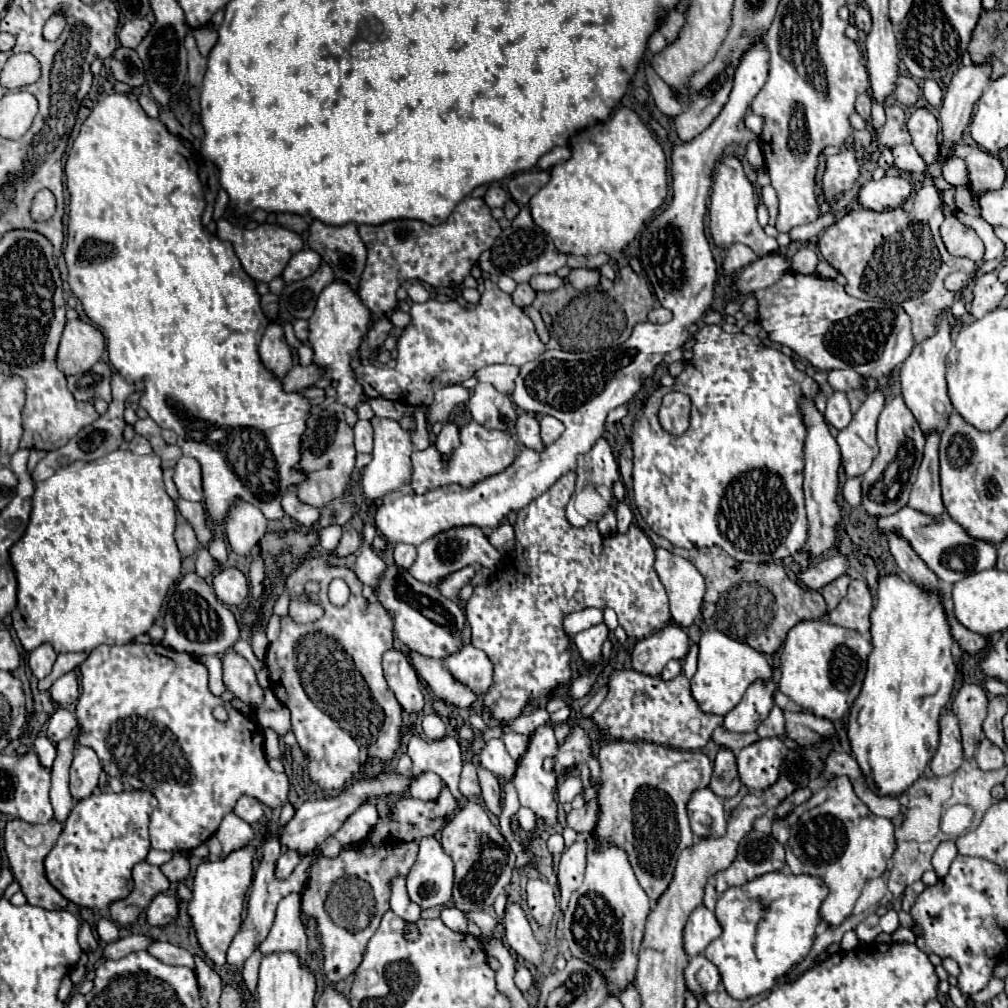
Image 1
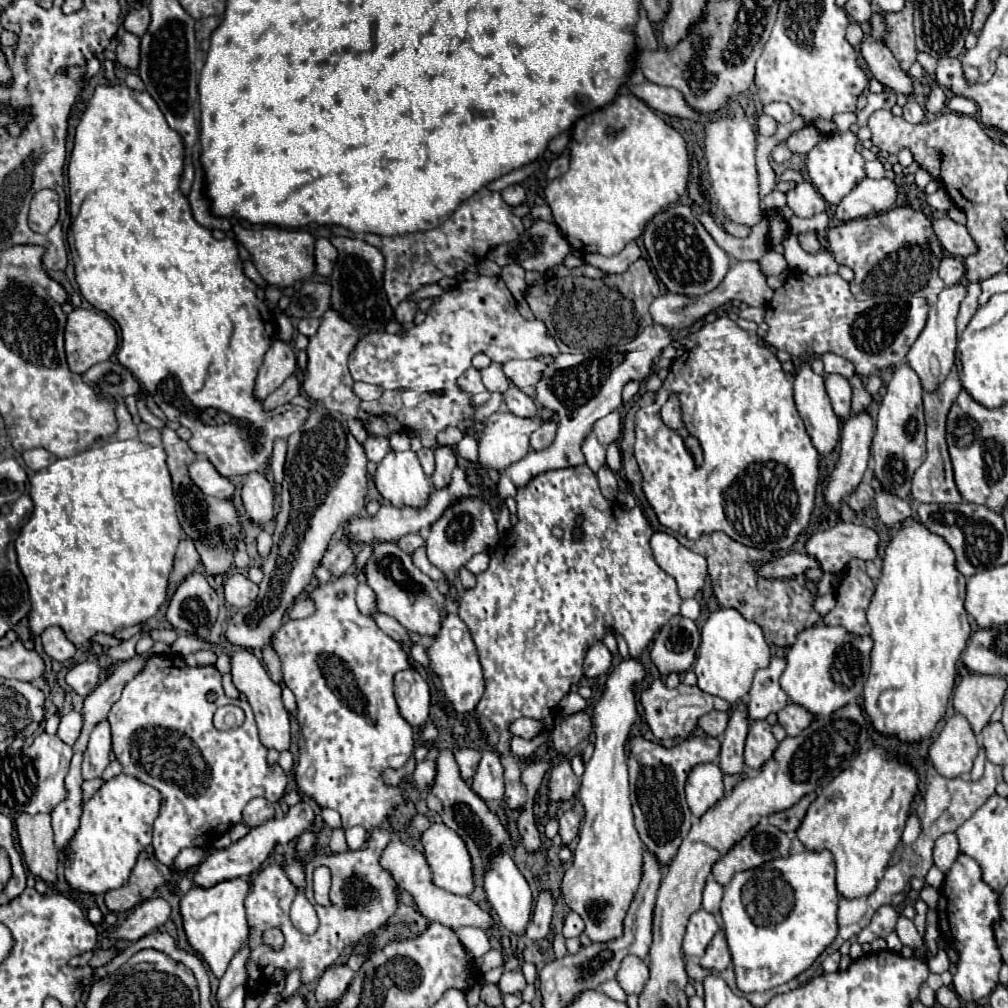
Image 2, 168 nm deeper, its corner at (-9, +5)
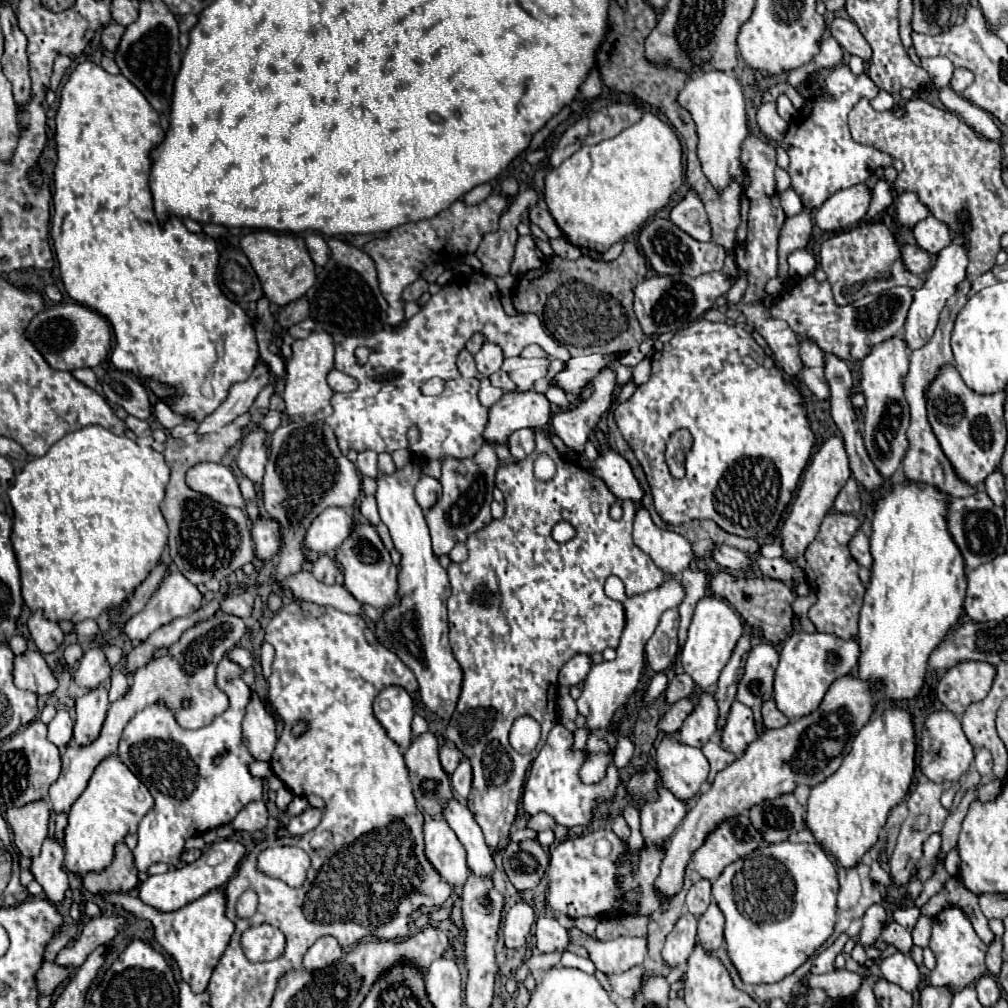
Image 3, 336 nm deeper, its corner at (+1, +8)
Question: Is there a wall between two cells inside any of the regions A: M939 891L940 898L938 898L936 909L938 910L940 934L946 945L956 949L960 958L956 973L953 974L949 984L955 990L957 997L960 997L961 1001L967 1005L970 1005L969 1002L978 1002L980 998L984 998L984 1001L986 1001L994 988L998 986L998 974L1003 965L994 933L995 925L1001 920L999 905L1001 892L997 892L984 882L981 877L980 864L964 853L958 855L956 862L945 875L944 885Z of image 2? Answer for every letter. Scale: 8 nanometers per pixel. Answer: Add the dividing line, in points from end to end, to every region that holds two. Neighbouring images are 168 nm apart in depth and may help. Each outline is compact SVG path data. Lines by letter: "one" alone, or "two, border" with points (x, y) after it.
A: one

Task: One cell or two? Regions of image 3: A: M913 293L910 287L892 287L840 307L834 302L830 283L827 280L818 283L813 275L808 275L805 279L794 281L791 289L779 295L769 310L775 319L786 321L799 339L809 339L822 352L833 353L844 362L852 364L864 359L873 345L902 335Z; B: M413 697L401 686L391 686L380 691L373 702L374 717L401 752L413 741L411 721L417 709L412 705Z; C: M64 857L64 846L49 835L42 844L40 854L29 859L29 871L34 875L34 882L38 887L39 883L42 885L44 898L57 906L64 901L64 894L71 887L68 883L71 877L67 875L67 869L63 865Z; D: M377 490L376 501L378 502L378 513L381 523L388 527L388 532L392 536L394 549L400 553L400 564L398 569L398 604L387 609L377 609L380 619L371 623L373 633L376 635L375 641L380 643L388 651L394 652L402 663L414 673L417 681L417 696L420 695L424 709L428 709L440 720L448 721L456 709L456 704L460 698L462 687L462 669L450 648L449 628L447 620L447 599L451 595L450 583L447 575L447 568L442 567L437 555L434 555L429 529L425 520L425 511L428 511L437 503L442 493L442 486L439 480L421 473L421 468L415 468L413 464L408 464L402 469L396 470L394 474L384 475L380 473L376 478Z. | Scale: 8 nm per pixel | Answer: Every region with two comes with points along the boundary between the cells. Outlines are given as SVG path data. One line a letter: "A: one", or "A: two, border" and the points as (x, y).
A: one
B: one
C: one
D: two, border (423, 475), (417, 480), (415, 485), (414, 498), (424, 512)

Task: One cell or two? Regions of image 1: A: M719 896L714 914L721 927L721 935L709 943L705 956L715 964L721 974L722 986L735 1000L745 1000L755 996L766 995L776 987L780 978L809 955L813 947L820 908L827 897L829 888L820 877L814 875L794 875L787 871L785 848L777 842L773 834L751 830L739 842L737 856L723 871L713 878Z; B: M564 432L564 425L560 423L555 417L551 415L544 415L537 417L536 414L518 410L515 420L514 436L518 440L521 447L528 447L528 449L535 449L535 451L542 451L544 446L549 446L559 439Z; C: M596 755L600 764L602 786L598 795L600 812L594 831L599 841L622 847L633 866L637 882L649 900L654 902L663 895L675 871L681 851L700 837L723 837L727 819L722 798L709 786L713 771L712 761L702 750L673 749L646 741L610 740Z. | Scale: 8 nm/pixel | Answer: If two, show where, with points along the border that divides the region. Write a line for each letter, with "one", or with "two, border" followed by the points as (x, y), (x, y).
A: two, border (786, 871), (773, 870), (765, 872), (741, 885), (730, 886), (719, 897)
B: two, border (539, 417), (537, 420), (539, 437), (544, 445)
C: two, border (707, 787), (694, 789), (686, 801), (685, 808), (688, 823), (695, 838)

